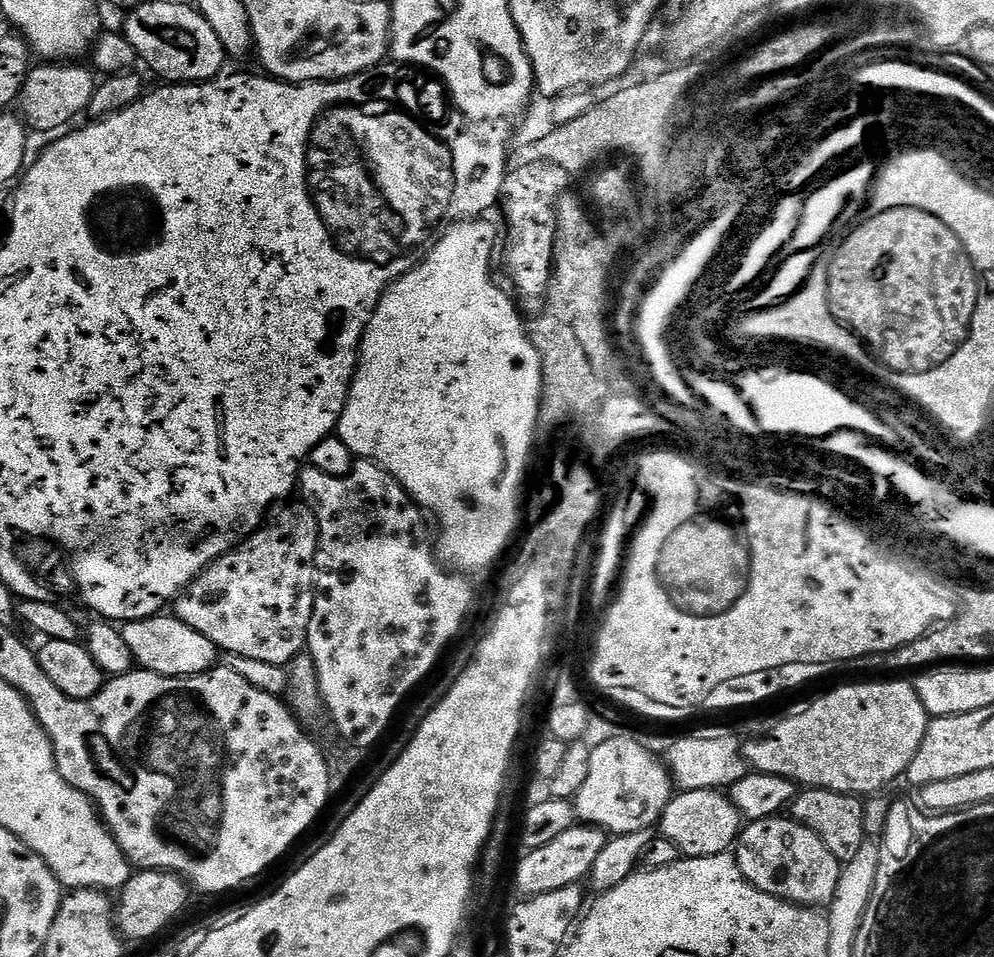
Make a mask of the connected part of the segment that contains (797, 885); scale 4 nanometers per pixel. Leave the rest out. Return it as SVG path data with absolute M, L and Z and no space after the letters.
M791 818L751 821L741 831L734 855L746 882L766 894L777 896L779 900L824 906L838 890L842 861L822 846L818 834L806 830L806 826Z

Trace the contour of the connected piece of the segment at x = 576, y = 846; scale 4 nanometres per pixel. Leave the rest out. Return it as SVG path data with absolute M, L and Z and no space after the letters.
M577 822L547 846L527 849L523 853L524 857L516 864L516 888L521 892L520 896L527 898L547 894L564 886L587 881L592 875L594 862L598 862L598 854L602 854L609 838L609 833L603 828Z

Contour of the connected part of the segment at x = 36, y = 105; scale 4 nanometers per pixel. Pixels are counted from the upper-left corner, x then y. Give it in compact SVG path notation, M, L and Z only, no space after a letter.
M44 62L41 65L41 68L40 65L33 67L28 73L18 97L19 111L23 119L40 132L52 132L55 128L67 129L71 125L68 123L79 112L87 113L88 104L98 85L97 77L87 67L84 69L80 62Z

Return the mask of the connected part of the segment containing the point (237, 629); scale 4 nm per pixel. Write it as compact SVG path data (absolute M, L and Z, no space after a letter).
M307 503L291 504L284 506L289 508L282 509L276 517L273 515L267 522L261 523L235 548L219 556L202 574L195 576L174 601L176 617L186 622L186 626L194 626L198 634L206 634L206 638L210 638L221 653L229 652L256 664L288 666L305 651L310 618L316 605L314 581L320 524L316 521L315 511Z

